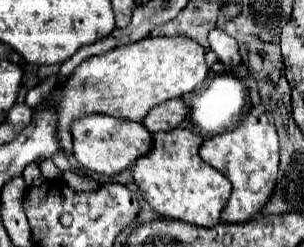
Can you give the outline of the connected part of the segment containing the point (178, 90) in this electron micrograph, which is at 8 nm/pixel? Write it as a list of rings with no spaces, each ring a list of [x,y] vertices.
[[[148,36],[136,44],[126,44],[106,54],[86,58],[66,82],[50,92],[50,98],[34,110],[56,108],[56,138],[66,156],[72,154],[70,124],[90,114],[108,114],[128,122],[142,122],[146,112],[166,100],[180,98],[196,90],[208,74],[204,48],[186,36]]]

